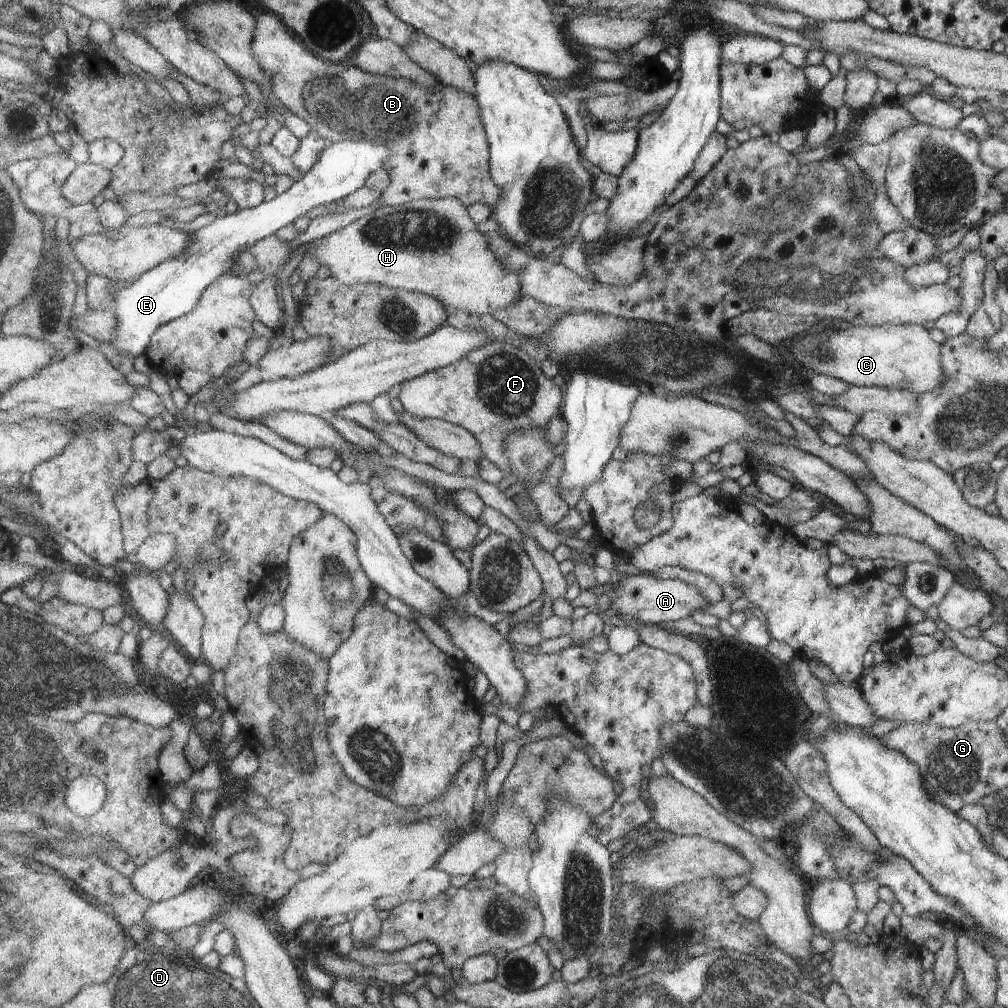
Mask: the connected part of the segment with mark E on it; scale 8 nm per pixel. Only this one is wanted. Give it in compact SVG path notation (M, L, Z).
M345 140L341 143L330 143L323 152L320 162L304 177L304 180L296 182L286 193L271 201L266 201L256 208L240 208L238 212L216 218L207 227L192 233L193 243L190 243L187 249L184 249L178 256L165 260L154 270L143 274L131 287L120 293L113 307L119 316L119 327L117 339L112 343L112 346L117 350L128 352L130 357L134 358L146 354L156 332L172 321L194 312L206 290L221 276L228 275L239 266L237 259L240 255L261 243L262 240L275 235L280 228L290 226L298 218L310 214L315 208L336 203L351 196L351 194L355 194L362 187L366 187L368 178L374 172L378 172L382 168L386 169L385 166L392 158L393 148L390 145L379 145L373 140Z

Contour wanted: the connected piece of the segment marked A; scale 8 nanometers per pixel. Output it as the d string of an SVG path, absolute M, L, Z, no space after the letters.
M634 572L628 576L623 576L622 580L613 584L611 590L606 592L615 602L618 613L635 616L649 625L666 627L668 623L675 623L682 619L691 617L698 610L705 610L709 605L708 600L702 595L700 589L694 585L686 583L679 579L659 579L653 575Z

